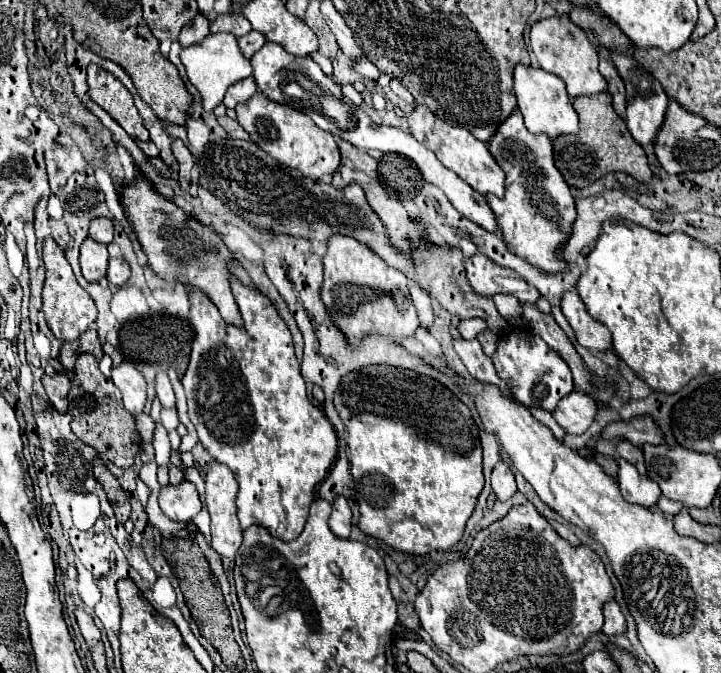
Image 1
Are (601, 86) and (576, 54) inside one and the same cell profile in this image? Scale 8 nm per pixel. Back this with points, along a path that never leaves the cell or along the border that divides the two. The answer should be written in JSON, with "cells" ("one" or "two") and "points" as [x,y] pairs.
{"cells":"one","points":[[600,86]]}

